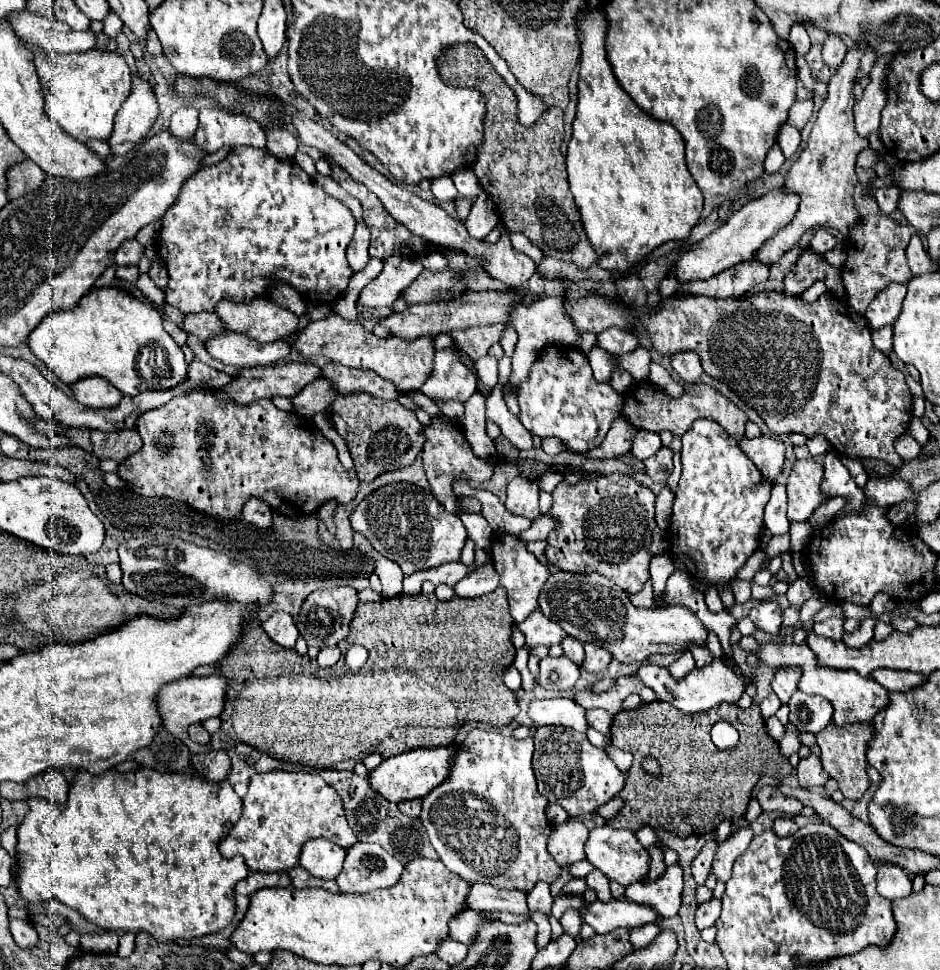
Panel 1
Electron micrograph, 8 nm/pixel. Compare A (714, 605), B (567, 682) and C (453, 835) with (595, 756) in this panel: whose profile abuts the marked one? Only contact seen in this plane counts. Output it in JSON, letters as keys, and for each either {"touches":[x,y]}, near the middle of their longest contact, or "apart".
{"A":"apart","B":"apart","C":{"touches":[534,773]}}

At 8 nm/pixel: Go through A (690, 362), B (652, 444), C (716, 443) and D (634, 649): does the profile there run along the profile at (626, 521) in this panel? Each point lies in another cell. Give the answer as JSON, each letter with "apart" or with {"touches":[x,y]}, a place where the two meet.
{"A":"apart","B":"apart","C":{"touches":[668,541]},"D":{"touches":[600,575]}}

